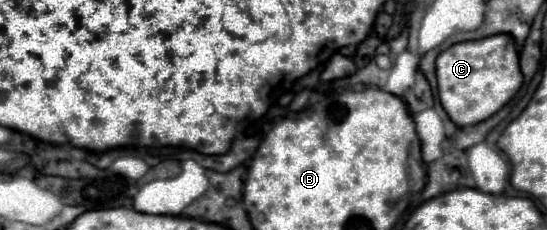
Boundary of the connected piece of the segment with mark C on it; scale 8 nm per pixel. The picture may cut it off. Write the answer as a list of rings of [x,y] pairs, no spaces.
[[[489,35],[487,39],[451,45],[437,57],[439,101],[459,127],[475,125],[497,113],[523,85],[519,53],[511,35]]]

